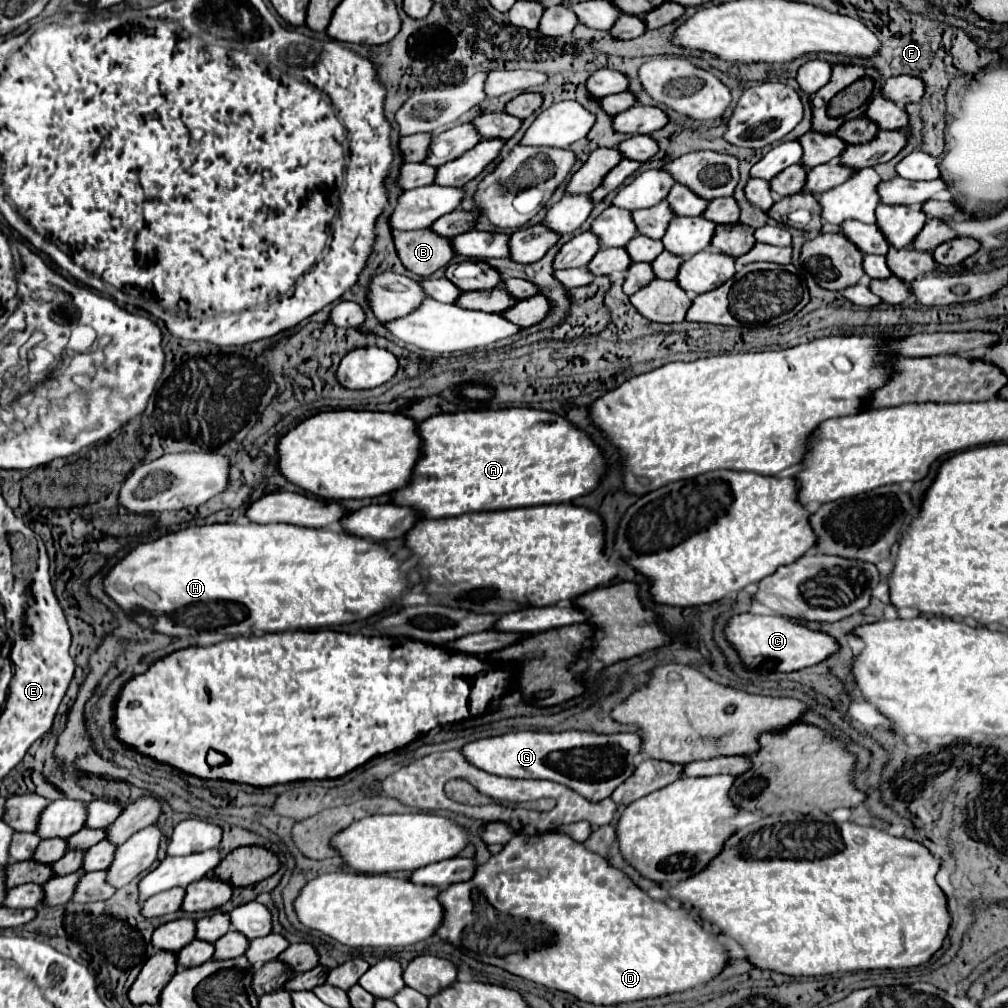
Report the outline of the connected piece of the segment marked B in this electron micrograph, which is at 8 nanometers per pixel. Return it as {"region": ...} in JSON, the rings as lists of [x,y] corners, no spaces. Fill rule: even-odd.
{"region":[[[430,228],[414,230],[414,232],[396,232],[394,242],[402,264],[412,274],[424,278],[448,266],[450,260],[456,256],[452,252],[452,240],[440,238]]]}

